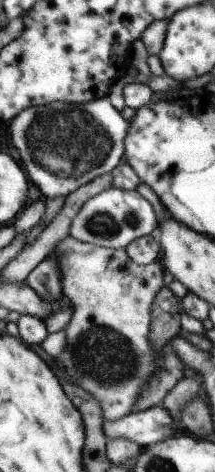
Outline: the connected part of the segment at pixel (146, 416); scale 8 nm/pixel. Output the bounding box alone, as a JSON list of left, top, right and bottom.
[103,405,183,448]

